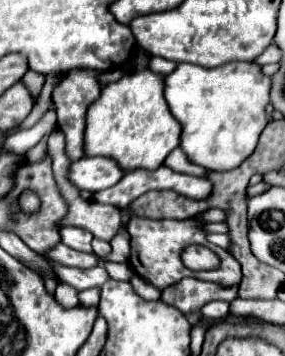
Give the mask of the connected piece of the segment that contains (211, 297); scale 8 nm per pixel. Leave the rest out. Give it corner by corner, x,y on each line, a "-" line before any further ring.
183,279
175,287
163,289
163,301
175,305
183,313
191,313
201,309
209,301
233,301
237,299
237,285
235,287
223,287
219,283
207,283
197,279

